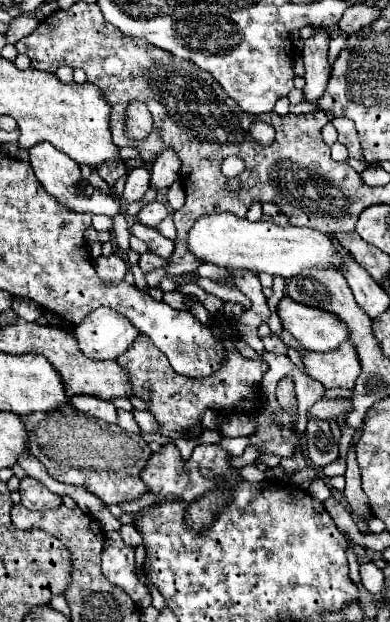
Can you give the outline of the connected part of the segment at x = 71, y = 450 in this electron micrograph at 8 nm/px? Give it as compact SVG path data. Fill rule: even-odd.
M54 410L54 414L28 414L22 418L28 430L28 452L42 462L48 474L64 484L82 486L104 504L120 504L146 494L146 484L140 482L140 472L146 466L152 450L140 434L126 432L118 424L98 422L70 410Z

